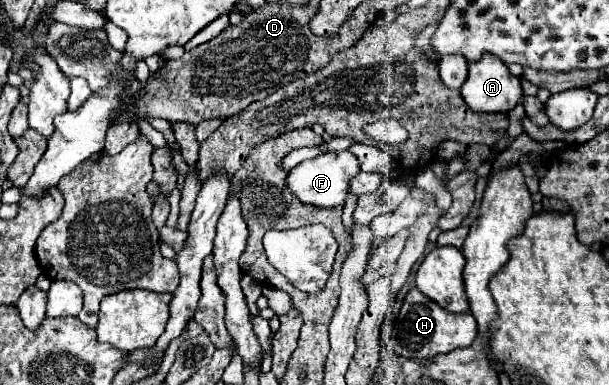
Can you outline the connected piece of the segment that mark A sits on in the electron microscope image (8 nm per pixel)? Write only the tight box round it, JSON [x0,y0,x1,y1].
[460,54,522,112]

